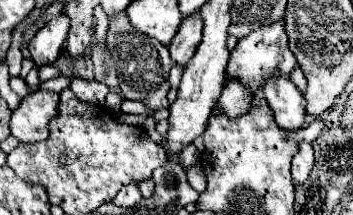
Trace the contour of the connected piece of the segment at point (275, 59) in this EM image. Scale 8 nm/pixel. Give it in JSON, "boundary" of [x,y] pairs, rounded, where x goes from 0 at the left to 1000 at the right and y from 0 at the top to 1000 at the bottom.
{"boundary":[[[782,98],[771,116],[754,116],[754,126],[714,144],[703,172],[674,181],[669,228],[652,247],[640,340],[657,367],[680,367],[720,433],[782,330],[816,349],[833,302],[839,302],[839,274],[833,274],[827,237],[816,228],[816,172],[810,172],[810,144],[805,144],[805,98]]]}

